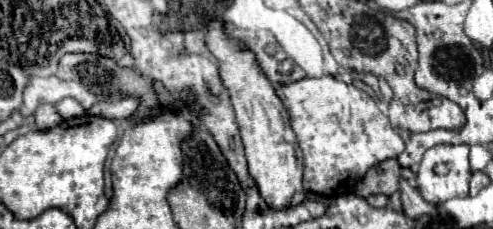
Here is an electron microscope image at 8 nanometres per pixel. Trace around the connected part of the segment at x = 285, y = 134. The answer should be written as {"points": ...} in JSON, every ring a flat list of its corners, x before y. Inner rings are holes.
{"points":[[218,21,208,23,206,33,208,49,220,63,220,77,224,87,230,91,232,107,236,111,236,121,240,127,242,143,246,147,248,173,256,181,260,197,272,209,288,209,296,207,306,199,306,191,302,187,302,151,298,147,296,135,290,127,290,117,274,93,274,85,260,71,254,53,244,49,238,41,230,39]]}

